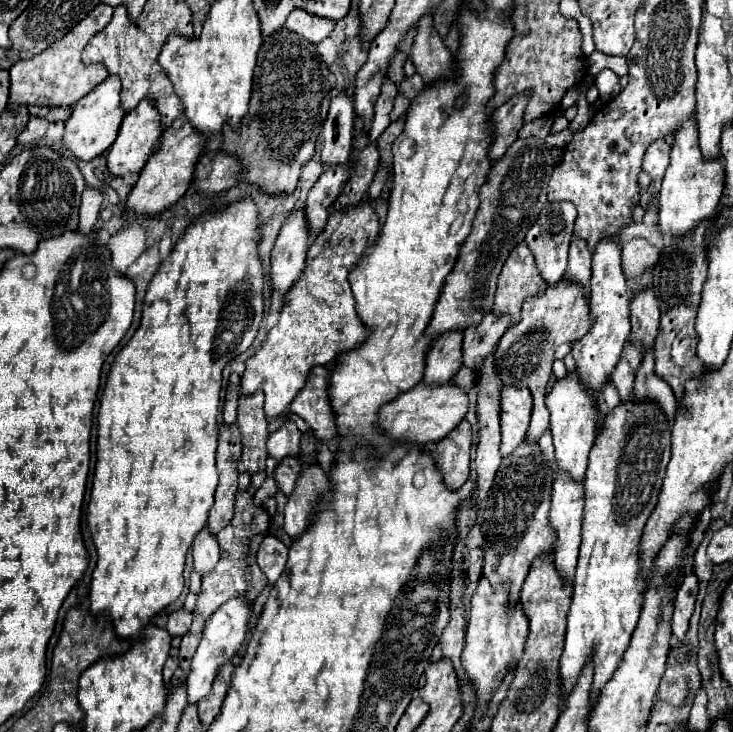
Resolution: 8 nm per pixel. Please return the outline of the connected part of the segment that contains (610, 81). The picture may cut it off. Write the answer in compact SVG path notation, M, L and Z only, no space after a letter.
M602 70L596 76L596 86L600 90L600 96L604 100L612 100L618 92L620 92L620 84L618 84L618 76L612 70Z

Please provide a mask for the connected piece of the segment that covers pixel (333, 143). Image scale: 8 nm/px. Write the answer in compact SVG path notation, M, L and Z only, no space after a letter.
M332 90L328 118L322 128L324 164L348 160L352 150L352 122L354 122L354 108L350 96L344 90Z

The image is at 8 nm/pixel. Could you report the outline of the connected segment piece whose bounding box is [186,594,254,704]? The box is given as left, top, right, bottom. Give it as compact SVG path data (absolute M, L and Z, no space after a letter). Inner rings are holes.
M246 594L242 596L234 596L228 602L224 602L208 620L206 620L206 628L204 628L204 636L200 640L200 646L192 658L192 666L190 666L190 674L186 680L188 686L188 700L190 704L196 704L200 698L204 698L206 694L210 694L212 682L218 674L218 670L222 668L222 664L230 662L234 654L238 654L240 646L244 644L246 636L248 636L248 624L250 624L250 614L252 614L254 602L248 600Z

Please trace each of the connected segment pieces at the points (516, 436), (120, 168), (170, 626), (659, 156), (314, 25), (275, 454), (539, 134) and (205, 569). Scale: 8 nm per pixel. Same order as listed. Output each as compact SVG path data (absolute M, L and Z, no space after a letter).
M504 386L500 392L500 428L502 428L502 444L500 454L508 456L514 448L524 442L528 422L532 412L532 396L526 388Z
M142 100L136 112L128 112L120 124L114 144L106 152L108 172L112 176L124 176L128 172L140 172L146 164L146 156L158 148L158 112L150 100Z
M176 610L170 614L166 630L170 632L170 636L184 636L190 630L192 624L192 614L186 610Z
M658 140L658 142L650 144L650 148L648 148L646 156L644 156L642 170L650 178L662 178L668 164L670 164L670 146L664 140Z
M292 10L288 20L286 20L286 28L302 38L306 38L312 44L322 42L334 28L336 22L328 20L328 18L320 18L314 14L308 14L306 10Z
M284 422L276 432L268 438L268 454L276 462L282 462L284 458L298 458L300 454L300 430L294 422Z
M546 116L546 118L538 118L534 122L528 122L520 128L518 132L518 138L538 138L538 140L544 140L548 134L550 134L550 126L552 126L552 118Z
M206 528L196 534L192 542L192 556L194 556L194 570L200 576L206 576L218 564L220 560L218 542L216 542L216 536L210 534Z

